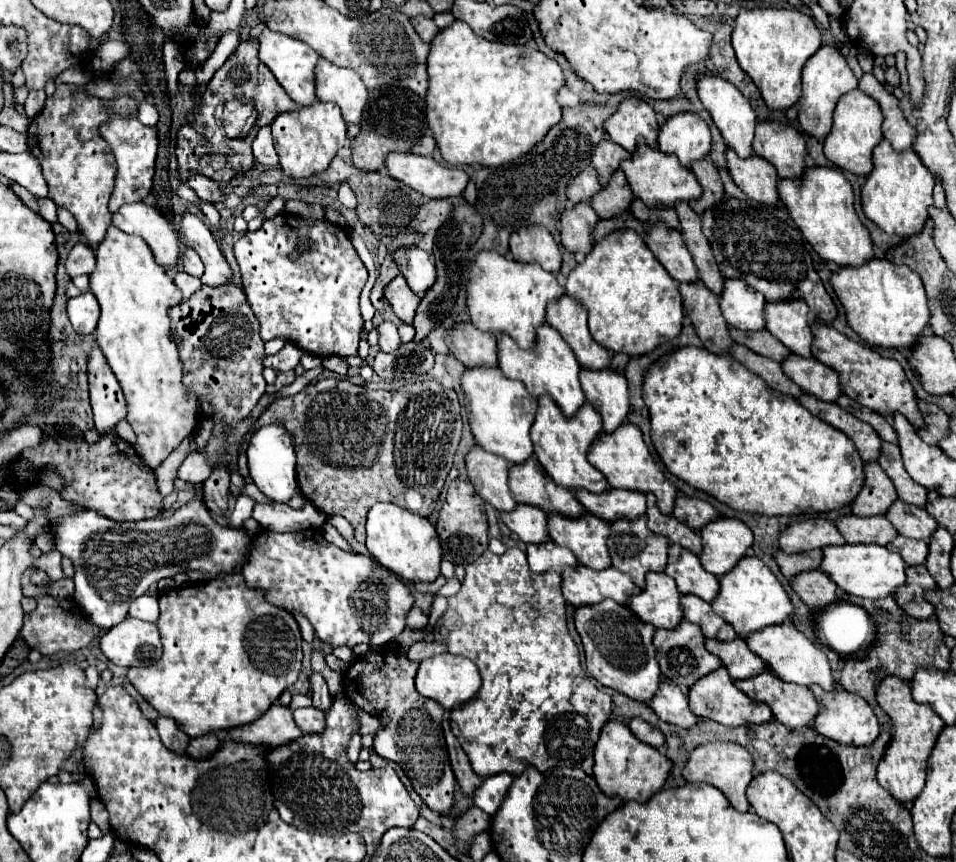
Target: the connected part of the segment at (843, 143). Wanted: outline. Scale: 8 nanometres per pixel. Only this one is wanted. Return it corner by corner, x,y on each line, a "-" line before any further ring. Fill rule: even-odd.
861,89
845,93
839,99
833,113
833,129
825,139
825,157
845,171
851,171
855,175
869,175
873,169
871,163
873,147
883,139
881,123
883,123
883,113
873,97
869,97

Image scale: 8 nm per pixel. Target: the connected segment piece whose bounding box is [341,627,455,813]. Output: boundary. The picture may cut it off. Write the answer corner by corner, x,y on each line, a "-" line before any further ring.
405,627
405,631
393,639
397,647
385,645
377,651
367,651
365,655
357,657
341,675
343,691
349,701
357,707
367,711
377,719
389,719
383,727
373,735
373,751
383,759
395,761
411,779
413,789
421,795
421,799
429,805
429,809
437,813
449,813
453,805
453,791
455,791
455,775
451,771
447,745
443,737
441,719
445,709
415,689
415,673
419,663
409,661
405,655
413,643
425,639
423,629

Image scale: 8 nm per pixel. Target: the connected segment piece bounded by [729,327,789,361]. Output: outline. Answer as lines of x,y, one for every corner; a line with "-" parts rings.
729,327
729,333
733,337
733,341
737,343
743,343
745,347
753,349
755,353
763,355
763,357
769,357
769,359
775,359
775,361
783,361
787,355
789,355
789,349
785,345
781,345
781,341
777,341
767,329
761,329
761,331
737,331
733,327

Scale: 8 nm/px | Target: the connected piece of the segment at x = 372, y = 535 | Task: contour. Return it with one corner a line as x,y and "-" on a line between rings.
377,503
367,515
367,549
389,571
403,581
435,581
441,565
441,543
429,519
409,513
393,503

